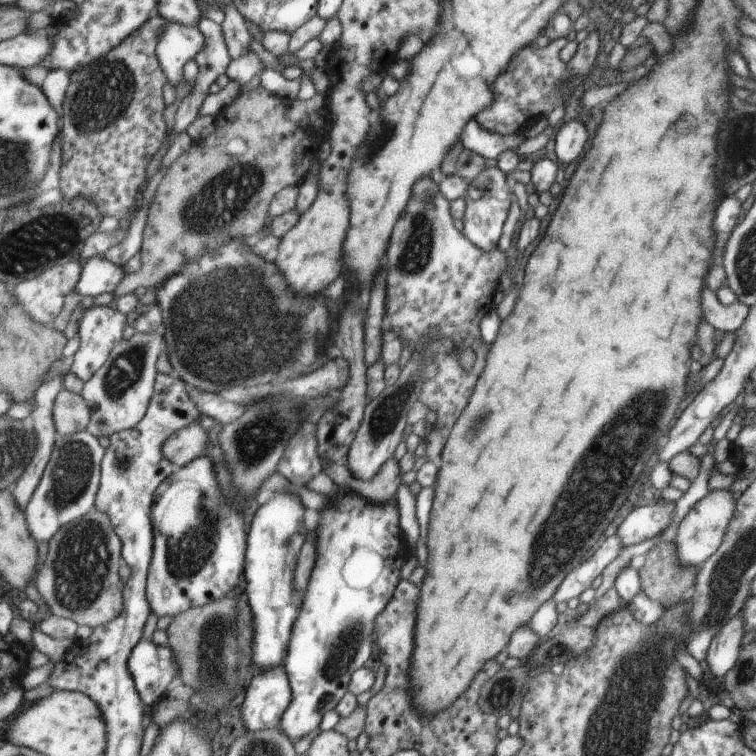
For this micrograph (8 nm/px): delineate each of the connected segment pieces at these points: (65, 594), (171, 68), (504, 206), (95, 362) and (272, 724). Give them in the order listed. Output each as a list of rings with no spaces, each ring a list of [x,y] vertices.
[[[97,506],[78,521],[60,530],[49,542],[49,553],[40,569],[38,589],[52,614],[94,629],[114,621],[123,612],[126,583],[119,575],[123,560],[122,539],[108,513]]]
[[[168,23],[159,38],[158,53],[169,83],[176,86],[183,78],[183,66],[204,48],[205,36],[197,25],[185,27]]]
[[[498,167],[483,170],[472,182],[464,194],[465,211],[461,216],[463,226],[462,234],[472,241],[480,250],[491,251],[496,248],[500,234],[502,234],[502,226],[506,220],[506,212],[510,208],[512,202],[512,194],[508,190],[504,172],[500,172]]]
[[[114,304],[87,309],[79,326],[81,348],[71,360],[72,371],[84,382],[92,380],[108,360],[109,352],[124,338],[124,328],[130,320],[131,316],[118,311]]]
[[[284,666],[256,672],[242,702],[241,715],[246,729],[261,732],[278,728],[291,698],[291,686]]]

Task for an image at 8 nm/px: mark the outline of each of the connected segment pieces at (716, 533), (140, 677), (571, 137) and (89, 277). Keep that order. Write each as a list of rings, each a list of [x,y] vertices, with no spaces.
[[[712,489],[690,509],[681,521],[675,537],[677,555],[682,565],[700,565],[716,552],[724,540],[731,516],[735,513],[738,494],[730,489]]]
[[[142,638],[132,649],[127,665],[146,708],[178,682],[179,666],[168,644],[156,645],[150,638]]]
[[[572,119],[565,122],[558,130],[556,142],[554,142],[554,152],[560,163],[570,164],[576,160],[588,142],[588,132],[584,126],[584,119]]]
[[[105,255],[89,258],[83,267],[83,275],[77,290],[82,296],[94,297],[114,292],[124,274],[123,268],[112,263]]]

